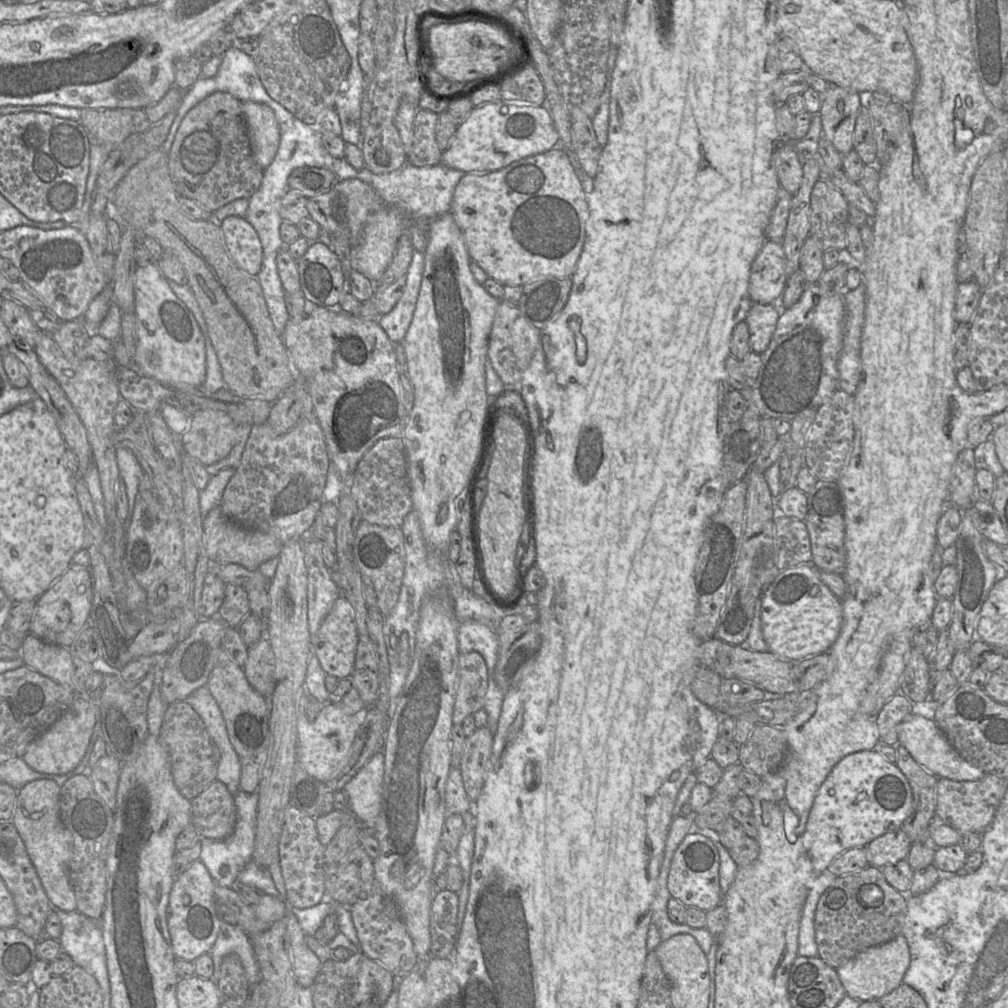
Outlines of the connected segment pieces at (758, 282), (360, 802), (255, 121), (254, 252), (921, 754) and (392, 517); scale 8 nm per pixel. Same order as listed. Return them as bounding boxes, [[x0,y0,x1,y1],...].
[[748,239,787,303],[342,752,384,827],[242,101,280,169],[220,216,263,275],[897,714,986,781],[351,437,413,528]]

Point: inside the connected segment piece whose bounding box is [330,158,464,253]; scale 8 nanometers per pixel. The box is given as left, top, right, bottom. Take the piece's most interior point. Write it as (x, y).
(422, 194)

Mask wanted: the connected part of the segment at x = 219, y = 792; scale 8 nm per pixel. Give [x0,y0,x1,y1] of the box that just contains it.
[191,780,236,839]

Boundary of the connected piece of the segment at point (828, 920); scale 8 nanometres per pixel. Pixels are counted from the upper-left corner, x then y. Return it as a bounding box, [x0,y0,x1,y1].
[815,865,907,969]

